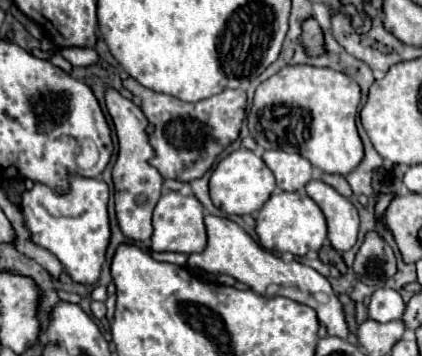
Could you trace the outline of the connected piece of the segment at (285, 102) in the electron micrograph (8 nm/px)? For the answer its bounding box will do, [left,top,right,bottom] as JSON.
[247,65,363,175]

